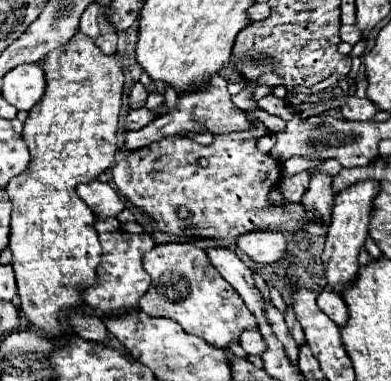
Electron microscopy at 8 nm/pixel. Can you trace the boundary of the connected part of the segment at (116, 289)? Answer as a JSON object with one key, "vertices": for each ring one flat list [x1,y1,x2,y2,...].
{"vertices":[[124,230,100,234,102,244,102,260,98,264,98,282,82,290,82,300,92,308,100,308,104,312,120,312,132,310,138,306,138,300,150,288,150,276,142,268,142,258,148,250,154,248,154,240,144,234,128,234]]}

